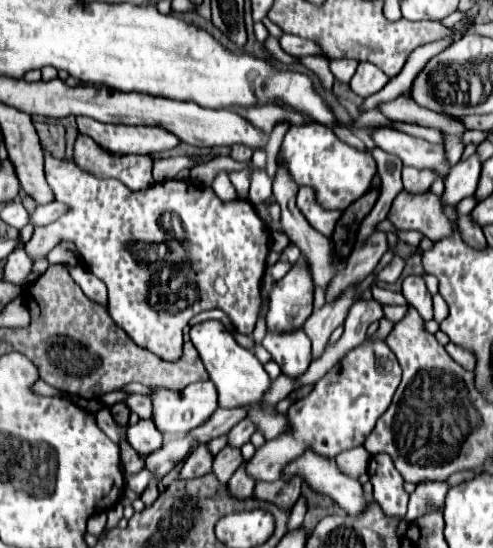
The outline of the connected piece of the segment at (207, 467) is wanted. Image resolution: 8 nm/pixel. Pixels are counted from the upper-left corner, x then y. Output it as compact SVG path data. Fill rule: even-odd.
M197 446L197 450L193 450L193 454L189 454L179 470L179 480L193 480L193 478L201 478L205 474L211 472L211 456L207 452L205 446Z

